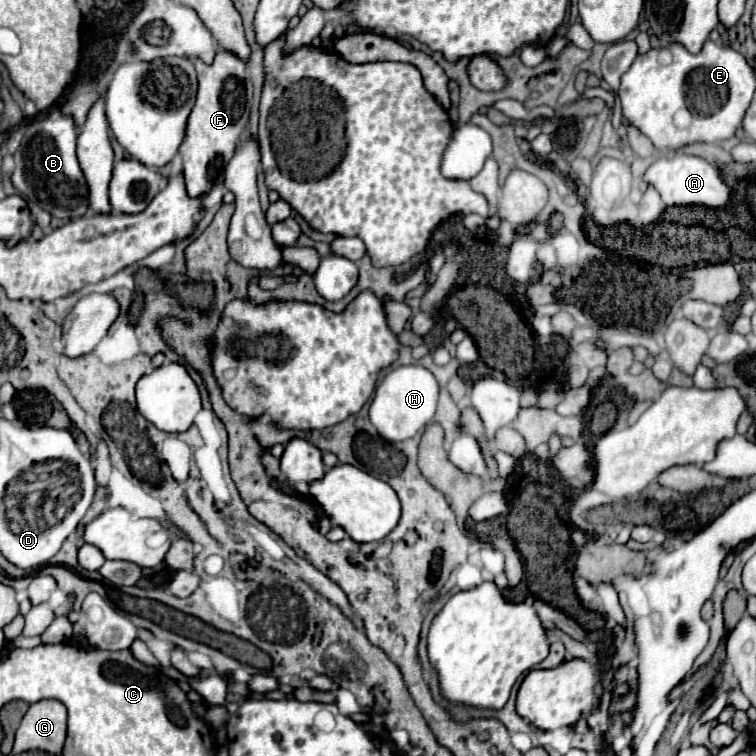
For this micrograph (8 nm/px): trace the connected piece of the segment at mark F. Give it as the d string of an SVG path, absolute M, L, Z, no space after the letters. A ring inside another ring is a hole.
M218 49L212 63L204 63L202 59L196 59L194 63L200 87L196 105L186 123L184 141L180 145L190 197L204 195L214 187L214 183L222 181L222 169L232 159L236 143L240 143L240 135L244 135L252 105L252 81L248 77L246 63L240 57L226 49Z

